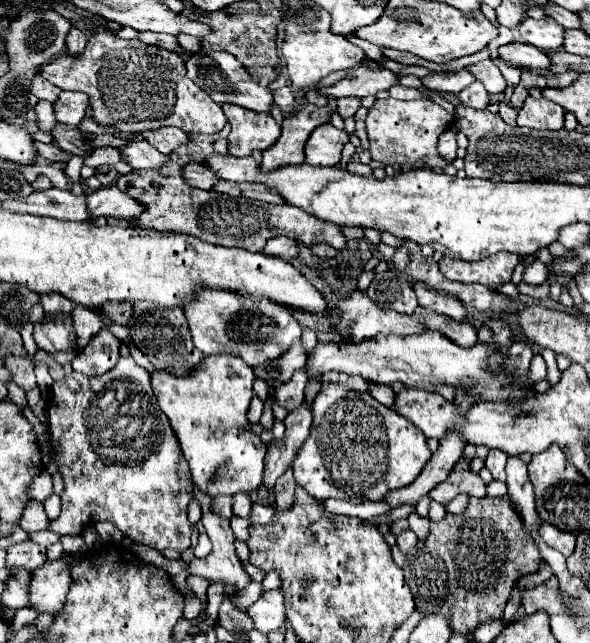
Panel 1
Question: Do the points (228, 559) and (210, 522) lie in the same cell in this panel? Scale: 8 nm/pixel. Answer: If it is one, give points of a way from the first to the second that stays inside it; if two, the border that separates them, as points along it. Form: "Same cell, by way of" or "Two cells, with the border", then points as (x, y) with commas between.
Same cell, by way of (222, 541)

